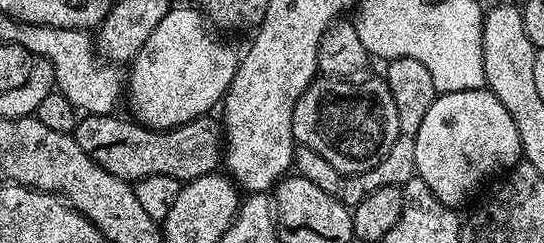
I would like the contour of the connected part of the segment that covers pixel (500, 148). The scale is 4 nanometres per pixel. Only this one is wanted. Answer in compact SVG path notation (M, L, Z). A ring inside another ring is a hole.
M489 90L436 95L421 130L414 136L417 146L416 173L437 194L442 204L458 209L494 172L502 173L520 163L523 147L509 110ZM503 168L503 169L502 169Z

